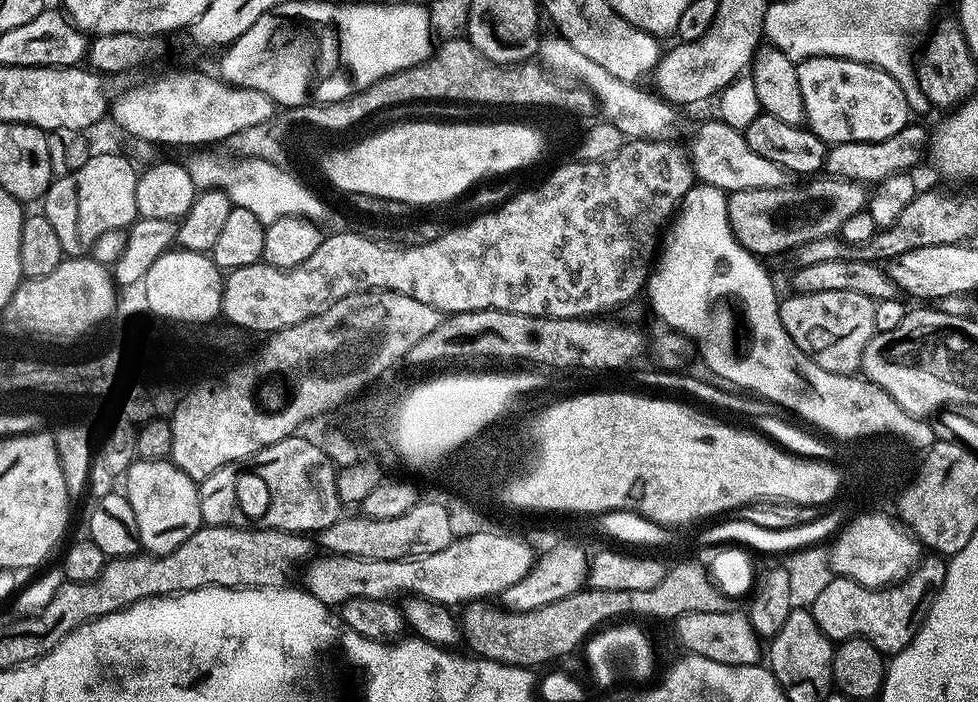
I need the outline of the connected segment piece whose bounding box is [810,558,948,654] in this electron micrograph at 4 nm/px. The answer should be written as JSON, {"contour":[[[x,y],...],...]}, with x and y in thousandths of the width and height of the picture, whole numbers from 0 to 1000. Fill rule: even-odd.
{"contour":[[[942,796],[927,823],[907,838],[887,838],[863,821],[855,821],[828,865],[836,897],[852,915],[881,909],[899,929],[921,929],[937,907],[965,833],[969,805],[964,796],[953,796],[957,798]]]}

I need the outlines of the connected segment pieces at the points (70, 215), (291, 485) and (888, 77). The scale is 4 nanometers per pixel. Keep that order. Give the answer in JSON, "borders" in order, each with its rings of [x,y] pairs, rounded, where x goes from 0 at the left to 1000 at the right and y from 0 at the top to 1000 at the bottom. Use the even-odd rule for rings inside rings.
{"borders":[[[[106,217],[103,222],[94,219],[91,228],[82,242],[66,251],[58,251],[54,255],[49,275],[43,281],[43,305],[55,322],[59,333],[59,345],[63,345],[63,356],[66,366],[89,365],[93,360],[96,345],[108,333],[108,328],[130,326],[135,315],[140,312],[139,299],[139,252],[140,241],[135,241],[136,229],[130,221],[118,222],[115,217]]],[[[311,618],[294,621],[288,630],[280,630],[280,635],[272,635],[267,644],[256,651],[255,657],[276,661],[276,692],[272,709],[278,715],[280,732],[274,732],[274,741],[266,745],[267,752],[285,758],[325,761],[343,741],[349,739],[350,717],[344,691],[346,667],[326,631],[318,632]]],[[[829,80],[814,94],[825,181],[850,208],[861,202],[902,202],[930,174],[928,141],[910,104],[856,80]]]]}

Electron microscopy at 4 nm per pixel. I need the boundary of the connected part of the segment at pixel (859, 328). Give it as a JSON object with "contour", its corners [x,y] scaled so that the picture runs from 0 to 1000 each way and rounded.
{"contour":[[[840,413],[839,416],[816,416],[803,420],[798,429],[798,452],[800,464],[812,481],[817,496],[828,507],[836,521],[846,530],[856,530],[862,536],[874,531],[879,521],[885,493],[896,477],[894,464],[894,442],[896,429],[885,425],[885,419],[873,419],[873,413]]]}

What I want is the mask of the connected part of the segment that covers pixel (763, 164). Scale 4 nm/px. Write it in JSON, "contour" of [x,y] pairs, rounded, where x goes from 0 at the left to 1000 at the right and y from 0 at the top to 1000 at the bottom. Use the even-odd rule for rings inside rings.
{"contour":[[[737,171],[718,175],[706,209],[709,246],[719,262],[728,264],[747,276],[763,269],[798,269],[811,261],[811,249],[798,234],[787,231],[768,214],[760,187]]]}

